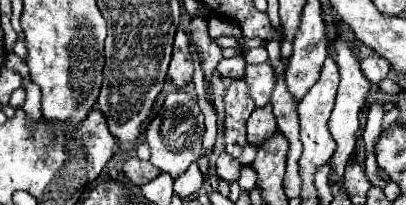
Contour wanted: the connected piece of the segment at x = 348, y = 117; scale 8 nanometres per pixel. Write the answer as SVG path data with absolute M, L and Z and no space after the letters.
M337 20L337 26L341 26L341 38L337 38L335 46L337 46L337 66L339 66L339 72L341 72L341 82L339 82L339 90L337 90L337 98L335 98L335 108L331 112L331 118L329 118L329 132L333 134L335 142L337 142L337 148L331 156L331 168L341 176L345 166L347 166L347 158L349 154L353 152L355 148L355 132L359 128L359 110L367 98L367 92L369 92L369 86L371 82L361 74L361 66L359 66L359 60L353 56L353 44L357 44L357 40L353 38L351 30Z

